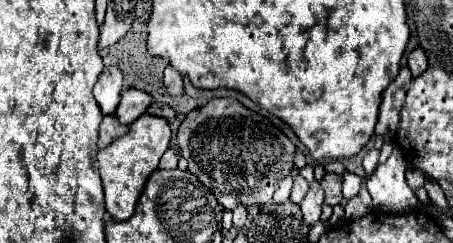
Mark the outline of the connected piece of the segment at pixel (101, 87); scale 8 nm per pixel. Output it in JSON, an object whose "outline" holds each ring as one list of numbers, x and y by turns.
{"outline":[[112,66,106,68,94,86,94,96,96,102,102,108,102,114,114,114,118,104,120,104,120,94,122,94,122,72,120,68]]}

